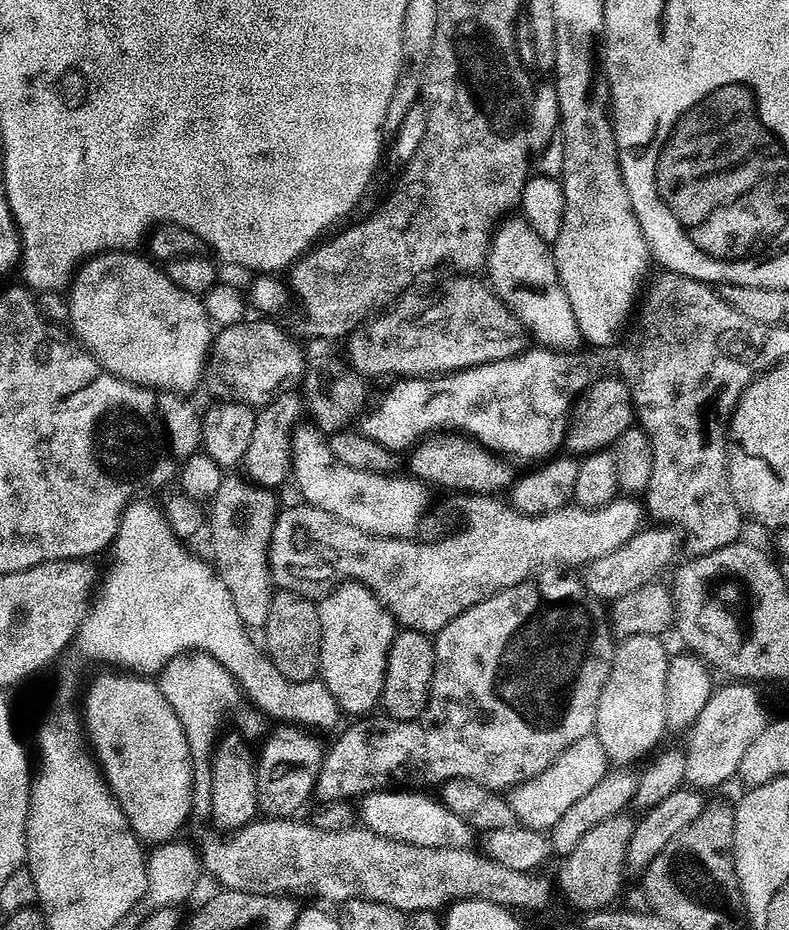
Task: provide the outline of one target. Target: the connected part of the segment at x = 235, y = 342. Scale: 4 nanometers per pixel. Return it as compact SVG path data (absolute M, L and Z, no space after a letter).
M244 322L215 337L209 357L208 383L219 403L261 410L286 399L291 392L299 393L305 371L299 346L291 344L274 325Z

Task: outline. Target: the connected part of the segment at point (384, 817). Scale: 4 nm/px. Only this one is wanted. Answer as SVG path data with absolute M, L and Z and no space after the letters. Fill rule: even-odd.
M390 790L386 793L377 793L377 794L373 794L371 796L365 797L363 799L363 802L362 802L362 805L364 804L364 809L362 809L360 812L361 818L364 819L363 827L365 829L367 829L367 831L375 834L375 836L387 836L388 839L390 839L390 840L399 840L401 844L413 844L413 846L415 846L416 848L438 848L441 850L464 850L464 849L467 849L469 847L469 845L471 845L468 843L470 843L472 840L471 834L473 832L473 829L471 827L468 827L469 829L466 828L465 826L467 826L467 825L463 821L460 821L455 815L453 815L453 813L451 812L451 810L449 810L449 808L442 807L441 801L439 799L431 800L431 798L428 796L431 796L431 795L419 794L417 791L414 791L414 790L404 790L401 792L395 792L395 791ZM419 808L429 808L429 810L432 812L436 812L439 810L440 816L412 816L415 814L416 811L419 810Z

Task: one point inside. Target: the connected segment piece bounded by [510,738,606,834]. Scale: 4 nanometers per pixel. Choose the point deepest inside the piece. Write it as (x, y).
(539, 805)

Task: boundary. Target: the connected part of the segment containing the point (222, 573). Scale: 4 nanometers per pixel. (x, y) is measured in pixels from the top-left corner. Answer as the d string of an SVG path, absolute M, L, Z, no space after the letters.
M232 474L222 482L222 490L210 504L211 563L238 610L238 618L249 630L267 629L274 607L269 552L278 511L276 512L276 500L272 496L275 495L257 490L247 479L239 480L236 474Z

